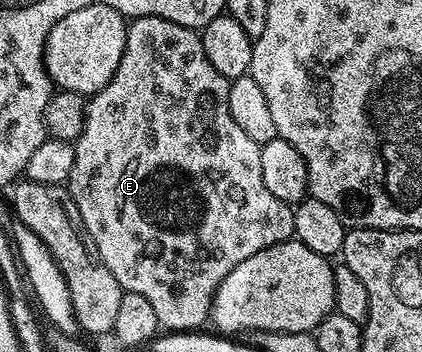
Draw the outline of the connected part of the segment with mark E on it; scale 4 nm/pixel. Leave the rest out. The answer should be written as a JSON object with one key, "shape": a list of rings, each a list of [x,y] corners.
{"shape":[[[136,17],[127,24],[124,55],[120,55],[120,67],[116,67],[116,75],[100,92],[89,98],[86,106],[86,122],[84,131],[73,141],[74,158],[72,159],[72,175],[68,188],[72,199],[76,199],[76,207],[80,207],[80,215],[84,219],[84,227],[88,227],[88,235],[92,235],[92,243],[96,243],[96,251],[100,251],[100,259],[116,275],[116,283],[127,293],[141,295],[148,299],[156,310],[159,326],[166,331],[198,331],[202,324],[209,322],[214,308],[214,296],[224,283],[228,271],[232,267],[240,267],[244,259],[252,259],[260,251],[282,241],[294,237],[294,211],[291,206],[276,199],[272,191],[268,191],[264,183],[264,175],[260,171],[260,147],[232,119],[232,111],[228,111],[228,91],[230,81],[212,63],[208,63],[208,55],[204,55],[204,47],[199,30],[180,27],[180,23],[168,23],[168,19],[159,17]]]}

